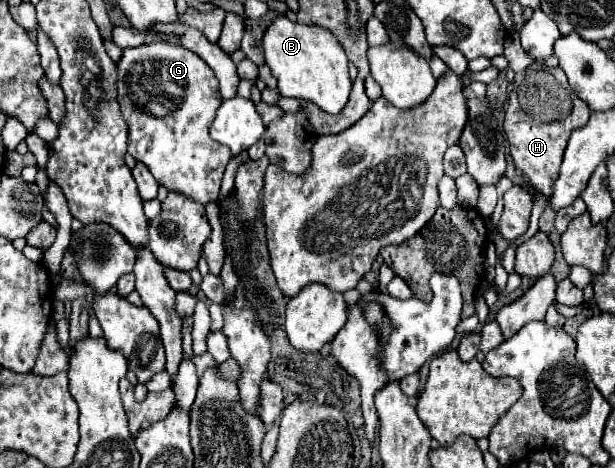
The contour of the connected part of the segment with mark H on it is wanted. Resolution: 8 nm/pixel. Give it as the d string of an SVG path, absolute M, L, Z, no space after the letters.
M534 64L528 70L518 72L512 86L514 90L508 98L508 110L504 118L510 156L516 164L516 170L530 178L534 190L550 198L566 142L573 130L582 128L588 122L590 108L568 88L566 76L560 68L550 72L548 68Z

